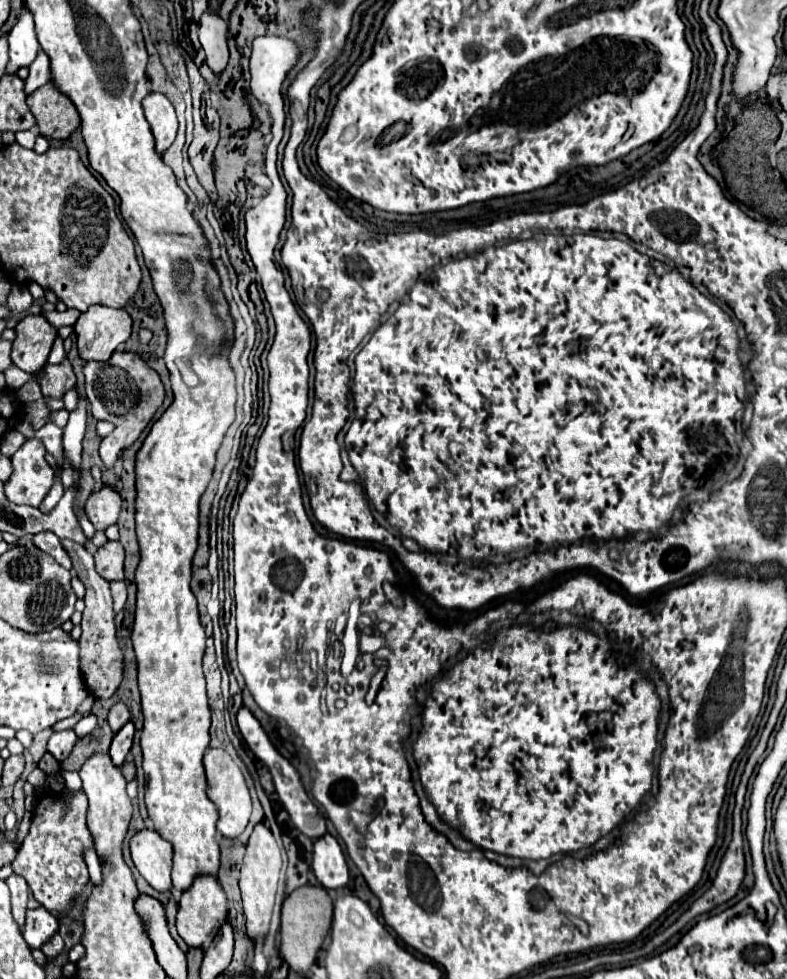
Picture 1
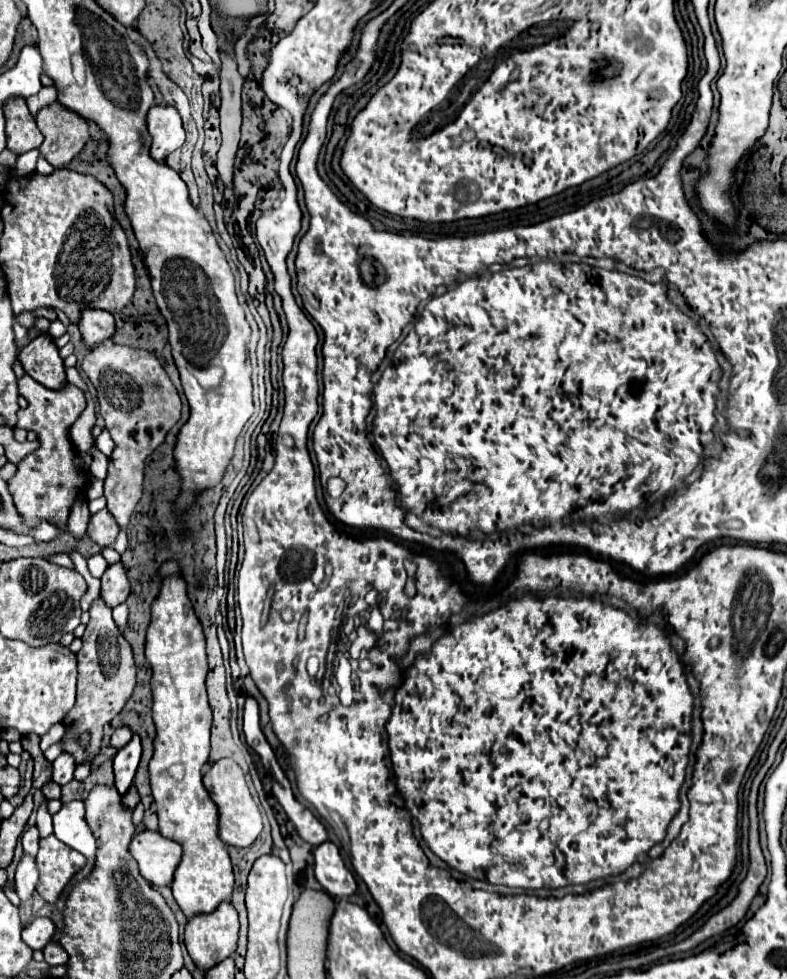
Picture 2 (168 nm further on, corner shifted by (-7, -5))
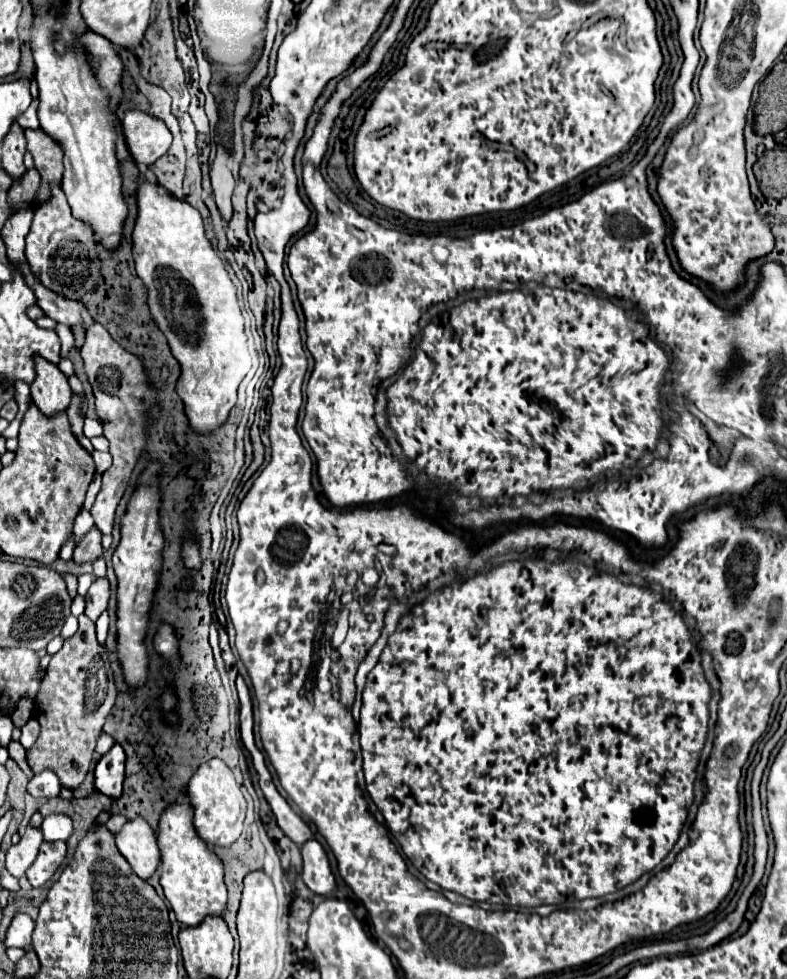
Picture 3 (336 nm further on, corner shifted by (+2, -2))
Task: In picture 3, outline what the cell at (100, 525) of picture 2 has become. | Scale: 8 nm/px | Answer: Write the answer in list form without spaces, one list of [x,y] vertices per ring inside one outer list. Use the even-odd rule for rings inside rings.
[[[94,526],[86,536],[84,536],[84,540],[74,548],[74,562],[76,564],[84,564],[84,562],[94,562],[94,560],[98,560],[100,556],[102,556],[102,544],[100,544],[100,540],[102,540],[102,534],[98,532],[98,528]]]

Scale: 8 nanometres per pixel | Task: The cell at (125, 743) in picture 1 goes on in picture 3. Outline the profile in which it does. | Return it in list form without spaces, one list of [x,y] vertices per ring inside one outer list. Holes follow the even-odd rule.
[[[114,744],[112,750],[102,756],[94,768],[94,788],[112,798],[118,800],[122,794],[122,782],[124,782],[124,762],[126,754],[120,744]]]

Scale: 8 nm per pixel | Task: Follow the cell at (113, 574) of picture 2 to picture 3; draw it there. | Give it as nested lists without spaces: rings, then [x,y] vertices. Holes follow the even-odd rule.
[[[96,578],[96,582],[90,586],[86,594],[86,616],[96,622],[98,616],[108,608],[108,598],[110,598],[110,584],[106,578]]]

